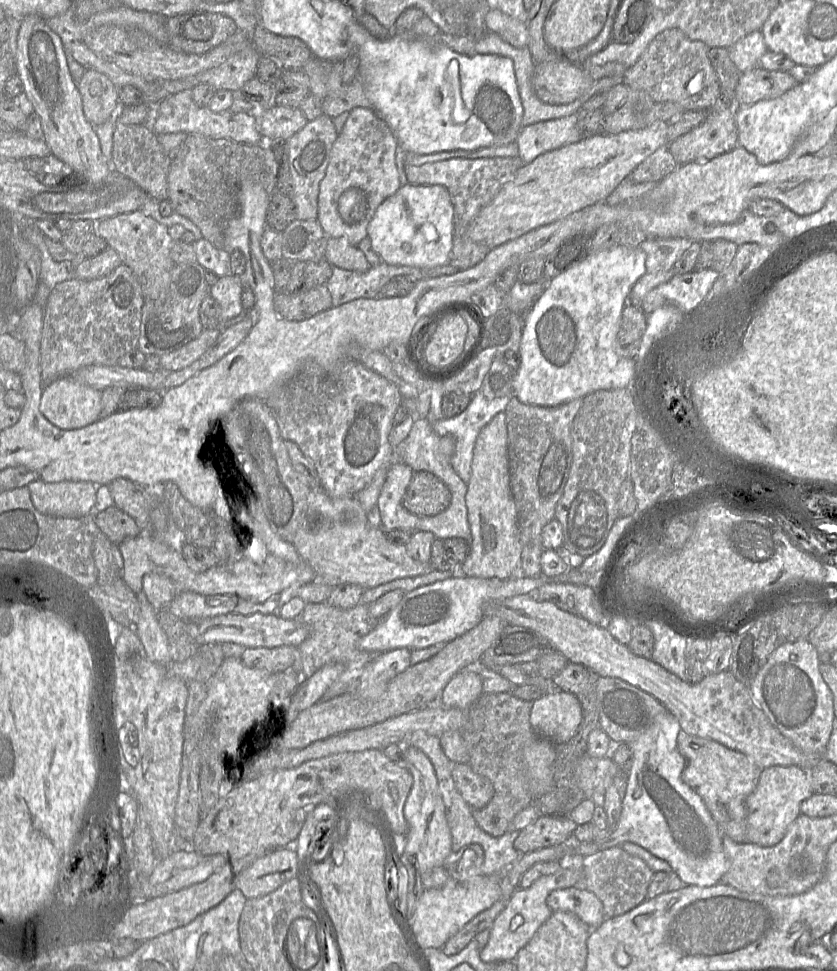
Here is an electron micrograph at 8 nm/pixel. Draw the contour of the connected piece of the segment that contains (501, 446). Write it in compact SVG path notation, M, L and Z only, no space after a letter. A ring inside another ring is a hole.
M505 411L496 414L477 436L465 502L472 545L467 558L460 564L460 570L467 577L510 578L520 565L522 545L516 504L510 488Z

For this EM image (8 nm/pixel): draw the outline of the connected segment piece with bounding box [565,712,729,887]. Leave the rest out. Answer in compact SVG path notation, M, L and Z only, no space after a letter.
M665 712L630 743L634 759L627 773L627 788L617 828L604 841L565 841L571 842L573 854L587 856L633 842L668 862L686 885L708 887L719 883L729 868L723 848L724 835L702 798L681 779L685 767L685 760L677 747L681 731L676 717Z

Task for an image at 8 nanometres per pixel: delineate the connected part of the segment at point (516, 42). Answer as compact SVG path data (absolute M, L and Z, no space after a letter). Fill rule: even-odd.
M490 10L484 18L484 27L516 48L526 48L529 43L527 24L500 10Z

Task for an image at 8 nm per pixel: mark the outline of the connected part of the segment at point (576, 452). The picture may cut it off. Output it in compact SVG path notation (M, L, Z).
M630 388L599 390L585 398L572 423L572 465L563 494L556 504L555 519L563 531L563 546L572 553L588 557L605 543L619 518L617 500L620 487L629 476L631 439L637 421L637 411Z

